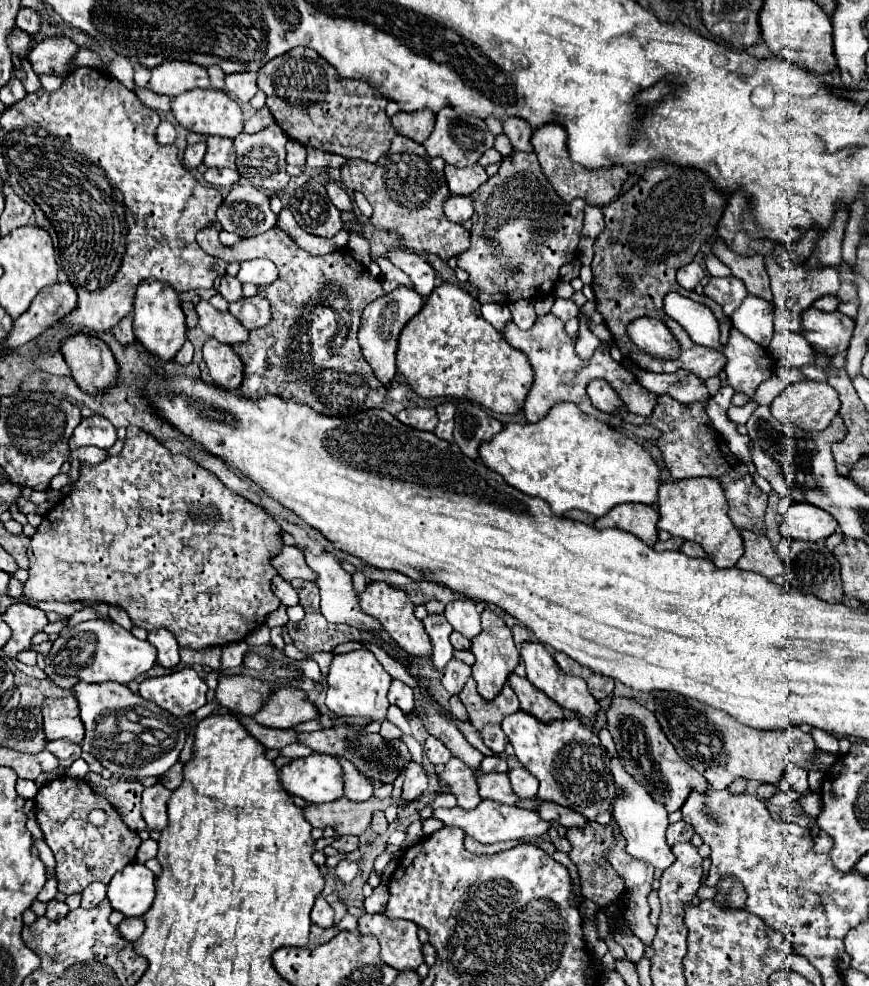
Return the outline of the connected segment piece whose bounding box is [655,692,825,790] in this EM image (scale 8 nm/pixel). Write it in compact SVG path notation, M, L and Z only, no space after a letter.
M659 692L655 696L655 716L677 754L697 772L701 772L713 790L725 790L737 778L777 786L781 774L789 766L799 766L803 770L825 770L815 754L817 750L813 746L813 738L809 738L809 732L803 732L799 726L779 732L761 732L737 722L733 716L717 708L673 692Z

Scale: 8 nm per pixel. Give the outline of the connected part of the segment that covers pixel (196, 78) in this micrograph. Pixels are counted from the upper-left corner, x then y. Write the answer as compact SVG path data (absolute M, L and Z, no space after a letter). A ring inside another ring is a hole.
M165 62L165 66L157 66L157 70L151 70L147 88L157 94L175 98L187 90L207 86L209 76L203 66L193 66L191 62Z

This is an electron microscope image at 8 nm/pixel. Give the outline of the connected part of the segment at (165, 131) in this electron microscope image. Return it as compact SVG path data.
M162 121L155 130L155 140L163 146L175 142L175 127L168 121Z

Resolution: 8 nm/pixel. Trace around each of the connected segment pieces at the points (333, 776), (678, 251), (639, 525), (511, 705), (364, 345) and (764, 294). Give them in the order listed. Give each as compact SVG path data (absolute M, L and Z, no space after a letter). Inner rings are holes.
M311 754L281 768L283 788L307 802L333 802L343 798L343 768L337 758Z
M649 162L641 172L639 180L627 192L623 192L609 206L601 208L605 216L605 230L601 238L597 238L595 242L595 258L591 264L593 270L591 288L595 292L597 310L601 312L603 322L609 328L617 348L627 360L635 362L641 370L677 372L679 368L683 368L701 380L717 376L723 370L725 354L721 350L695 344L689 338L689 334L681 328L681 324L677 324L663 312L661 300L669 292L679 292L699 304L709 306L721 328L721 344L727 342L731 322L723 314L721 306L707 296L699 296L695 292L681 288L675 280L677 270L689 264L693 256L699 252L699 248L707 244L707 240L713 236L713 230L717 228L725 204L727 196L723 192L717 194L713 182L709 182L699 170L667 166L665 162ZM643 316L657 318L671 330L681 348L681 354L675 360L637 356L637 352L633 352L625 326Z
M619 504L611 508L605 516L595 520L595 528L619 528L631 532L647 546L657 542L657 520L659 512L655 506L645 504Z
M469 678L465 682L459 698L461 698L463 706L467 708L471 724L481 732L485 746L489 746L495 754L503 754L509 740L501 730L501 722L505 716L515 714L519 710L519 702L517 702L517 696L513 694L511 686L505 684L497 698L485 700L483 696L479 696L475 680Z
M401 288L401 290L393 290L381 298L377 298L375 302L371 302L365 310L363 310L363 320L361 320L361 328L357 334L361 352L365 356L365 360L371 364L373 372L377 374L377 380L387 386L393 382L397 366L395 366L395 352L397 352L397 342L399 342L399 334L403 330L403 326L423 308L423 298L413 290L413 288Z
M713 242L713 254L721 262L725 262L725 266L731 268L731 274L737 276L745 284L745 288L751 296L757 296L763 300L773 300L763 256L755 254L749 258L737 258L737 254L733 254L731 250L725 250L725 246L721 246L721 242Z

